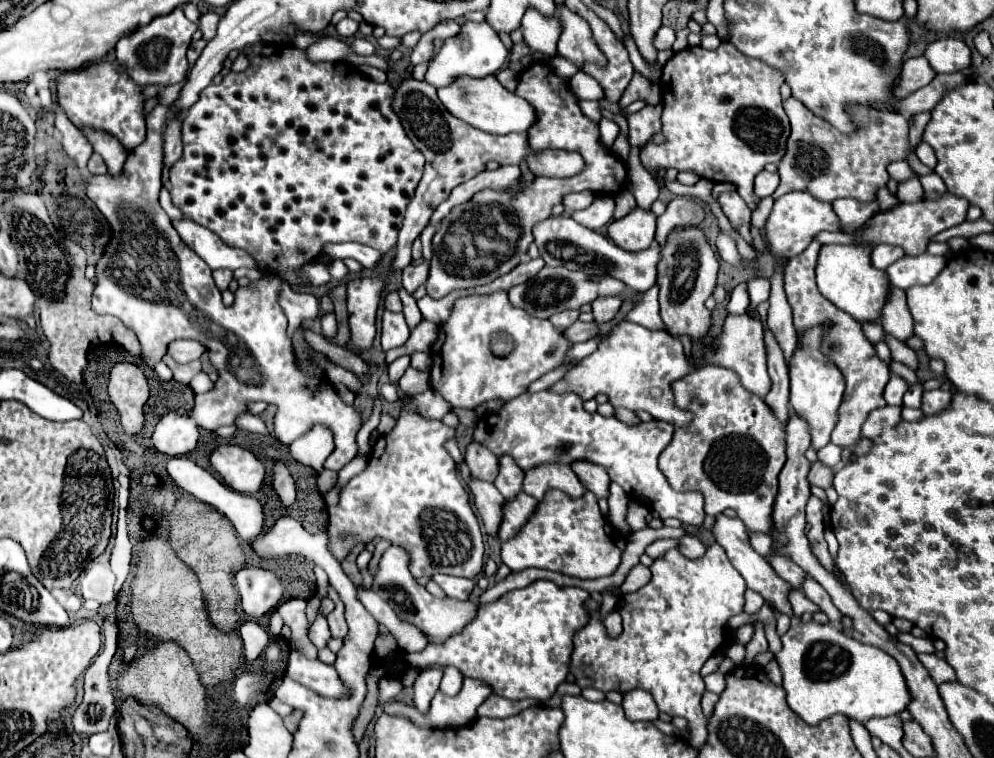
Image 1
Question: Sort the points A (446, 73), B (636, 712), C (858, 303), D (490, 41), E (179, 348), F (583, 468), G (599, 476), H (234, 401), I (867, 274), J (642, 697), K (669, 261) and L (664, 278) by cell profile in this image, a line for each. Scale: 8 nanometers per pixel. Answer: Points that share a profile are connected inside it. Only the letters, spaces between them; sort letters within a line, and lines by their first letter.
A D
B J
C I
E
F G
H
K L

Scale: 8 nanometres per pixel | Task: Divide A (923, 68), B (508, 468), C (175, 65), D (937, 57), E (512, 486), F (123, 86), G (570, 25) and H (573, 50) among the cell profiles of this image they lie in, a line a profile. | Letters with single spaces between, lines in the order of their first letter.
A
B E
C
D
F
G H

